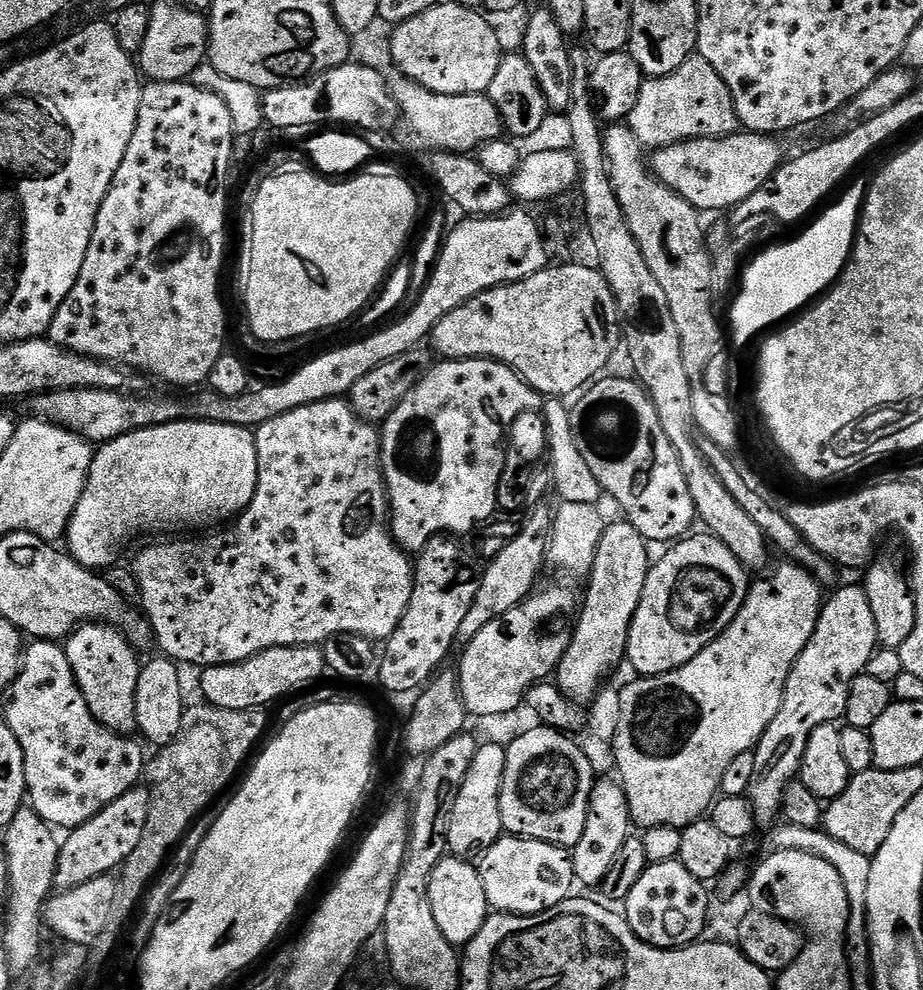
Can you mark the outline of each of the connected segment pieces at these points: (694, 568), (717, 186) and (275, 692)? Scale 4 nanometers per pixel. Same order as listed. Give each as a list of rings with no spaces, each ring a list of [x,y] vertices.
[[[711,534],[704,536],[689,535],[673,543],[660,561],[653,563],[648,570],[646,590],[642,590],[642,602],[632,619],[628,635],[627,663],[637,677],[657,676],[680,668],[690,658],[694,658],[712,640],[716,640],[730,626],[730,622],[744,605],[750,591],[750,576],[743,564],[730,554],[730,550],[718,537]]]
[[[737,130],[729,136],[707,136],[706,138],[694,138],[682,142],[668,144],[666,147],[655,149],[650,156],[650,170],[659,180],[674,189],[690,206],[694,206],[697,212],[724,212],[735,210],[758,186],[762,186],[785,163],[784,148],[779,144],[775,135],[767,132],[749,132]]]
[[[311,644],[282,646],[262,650],[237,664],[218,664],[215,668],[203,669],[200,676],[200,692],[207,703],[222,710],[250,710],[268,708],[275,700],[288,696],[292,691],[311,685],[320,675],[325,675],[324,654]]]

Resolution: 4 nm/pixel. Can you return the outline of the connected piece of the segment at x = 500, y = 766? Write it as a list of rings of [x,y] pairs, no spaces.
[[[481,743],[477,747],[474,762],[470,762],[470,770],[466,773],[466,782],[462,782],[462,790],[458,790],[458,802],[454,802],[454,810],[450,814],[448,852],[451,855],[461,858],[475,857],[505,835],[500,795],[502,774],[506,774],[507,753],[508,749],[503,743]]]

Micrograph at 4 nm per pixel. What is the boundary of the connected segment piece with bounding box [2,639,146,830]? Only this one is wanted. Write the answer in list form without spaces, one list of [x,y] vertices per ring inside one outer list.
[[[33,639],[25,647],[20,673],[8,685],[3,696],[2,715],[22,746],[26,796],[30,807],[53,829],[71,830],[90,822],[94,814],[141,783],[146,772],[145,745],[131,735],[110,731],[97,722],[94,714],[90,714],[90,706],[86,706],[86,698],[82,698],[74,670],[70,670],[70,662],[57,641]]]

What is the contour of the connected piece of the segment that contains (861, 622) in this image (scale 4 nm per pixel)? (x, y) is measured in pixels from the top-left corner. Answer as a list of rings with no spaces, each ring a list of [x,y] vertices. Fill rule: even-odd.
[[[859,583],[839,588],[835,589],[837,592],[833,596],[831,593],[825,599],[818,626],[810,642],[806,642],[806,650],[798,654],[798,662],[794,662],[790,678],[786,678],[782,706],[778,714],[774,714],[774,722],[766,726],[762,738],[756,743],[754,778],[750,778],[746,795],[752,804],[757,825],[771,825],[781,815],[786,790],[799,777],[810,734],[814,734],[818,726],[844,720],[846,698],[850,698],[850,682],[867,669],[864,667],[871,662],[878,649],[880,635],[866,590]]]

